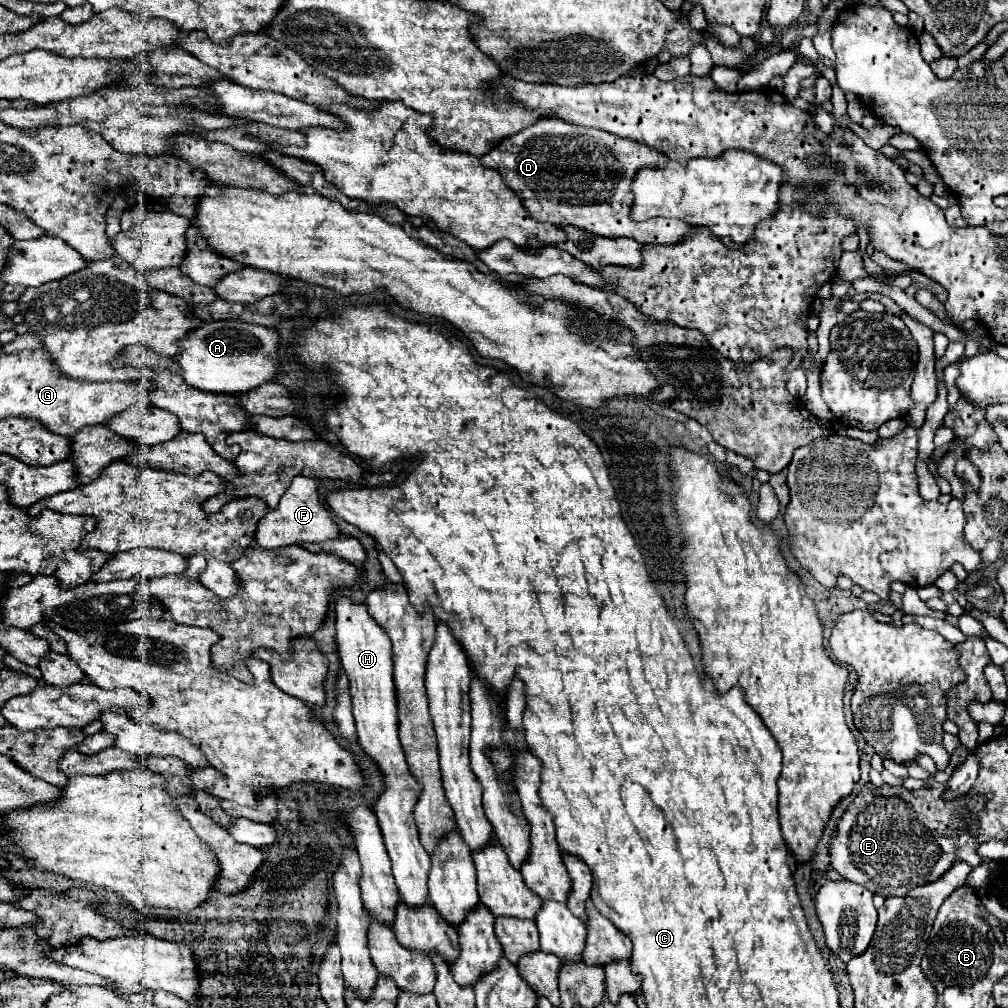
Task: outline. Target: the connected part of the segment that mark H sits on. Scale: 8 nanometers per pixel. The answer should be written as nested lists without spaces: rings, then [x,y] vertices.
[[[342,598],[336,604],[336,642],[342,660],[342,668],[350,680],[352,714],[358,730],[358,742],[362,750],[376,760],[386,790],[376,802],[376,818],[384,836],[388,856],[392,860],[392,872],[400,892],[400,900],[406,906],[424,906],[428,902],[428,870],[430,856],[424,852],[418,828],[414,822],[414,806],[420,796],[420,782],[408,770],[404,750],[398,738],[398,700],[392,678],[392,646],[386,632],[368,616],[366,606],[352,604]]]

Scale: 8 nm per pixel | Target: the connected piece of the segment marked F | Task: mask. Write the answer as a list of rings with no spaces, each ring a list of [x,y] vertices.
[[[296,476],[290,484],[290,488],[284,492],[280,504],[276,510],[270,510],[258,524],[256,530],[256,544],[260,548],[284,548],[292,544],[304,544],[304,542],[324,542],[340,536],[340,530],[334,522],[334,518],[328,514],[324,504],[318,498],[318,480]]]

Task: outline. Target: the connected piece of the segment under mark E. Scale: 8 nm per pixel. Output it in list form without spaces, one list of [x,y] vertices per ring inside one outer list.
[[[944,784],[916,792],[904,786],[864,786],[838,822],[830,846],[832,868],[842,878],[884,898],[906,894],[916,886],[938,880],[956,860],[964,860],[976,868],[982,862],[976,854],[978,840],[970,834],[956,838],[956,830],[968,812],[984,810],[984,800],[978,796],[960,796],[948,802],[942,800],[942,792]]]

